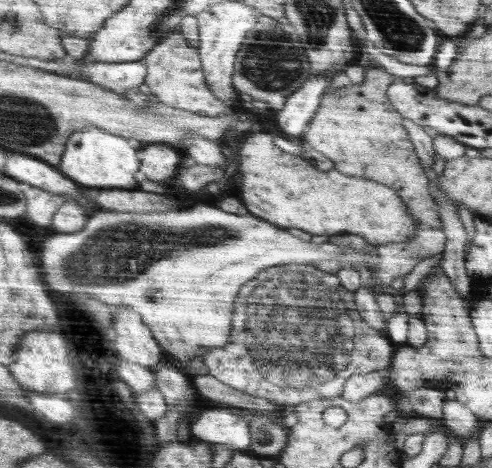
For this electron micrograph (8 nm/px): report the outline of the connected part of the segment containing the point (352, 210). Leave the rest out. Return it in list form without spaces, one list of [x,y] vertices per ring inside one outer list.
[[[265,131],[249,133],[240,139],[239,158],[241,164],[241,187],[238,196],[252,215],[261,217],[282,229],[299,228],[309,232],[315,239],[343,232],[362,236],[368,244],[379,246],[385,243],[404,243],[412,239],[418,228],[423,226],[420,220],[412,216],[406,205],[398,198],[395,190],[363,177],[346,176],[339,170],[321,172],[309,164],[303,157],[285,153],[273,143],[273,135]]]

